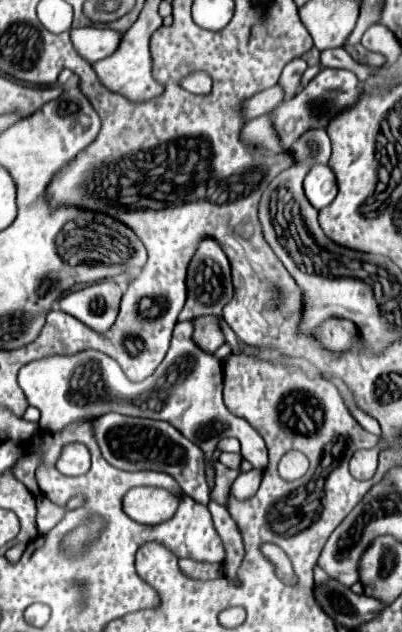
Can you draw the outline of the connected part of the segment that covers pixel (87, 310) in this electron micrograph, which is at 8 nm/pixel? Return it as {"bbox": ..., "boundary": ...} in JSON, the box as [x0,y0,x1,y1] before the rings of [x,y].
{"bbox":[58,280,120,334],"boundary":[[[104,280],[64,296],[58,306],[66,314],[84,322],[90,330],[106,334],[118,316],[120,298],[120,286],[112,280]]]}

